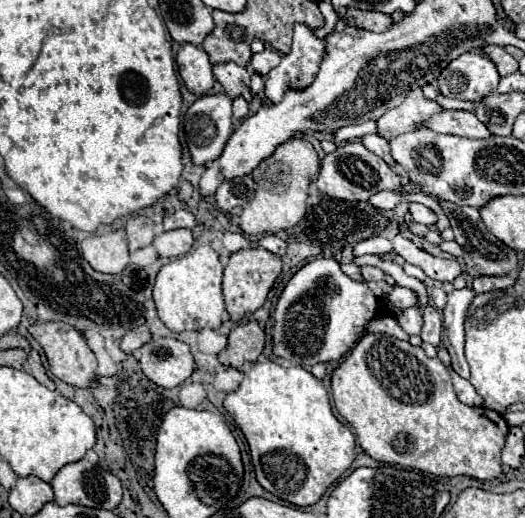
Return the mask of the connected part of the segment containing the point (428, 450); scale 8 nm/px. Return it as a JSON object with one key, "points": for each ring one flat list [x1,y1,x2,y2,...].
{"points":[[367,333,333,371,331,391,335,409,355,429,361,449,379,463,419,469,435,477,469,475,479,481,495,479,501,473,501,451,509,433,507,421,487,407,461,403,453,391,447,367,437,357,427,357,421,347,409,345,409,341]]}

